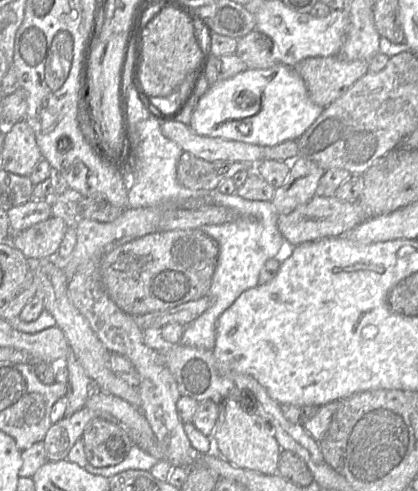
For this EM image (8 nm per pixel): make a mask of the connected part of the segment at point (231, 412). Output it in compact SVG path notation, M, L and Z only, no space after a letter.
M228 398L221 401L218 405L219 415L212 435L213 452L237 468L256 471L265 475L277 474L282 449L274 437L271 426L261 417L247 412L242 407L242 399L239 402L235 399Z

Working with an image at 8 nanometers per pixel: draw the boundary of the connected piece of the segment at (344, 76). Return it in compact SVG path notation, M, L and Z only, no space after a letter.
M319 56L306 58L293 68L304 80L310 99L326 108L368 72L368 63Z

